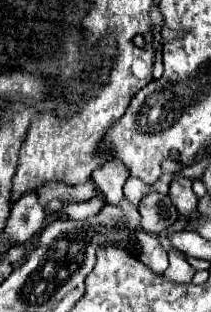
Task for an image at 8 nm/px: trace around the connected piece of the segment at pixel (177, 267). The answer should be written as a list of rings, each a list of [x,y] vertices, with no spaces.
[[[171,252],[169,254],[169,268],[163,274],[169,282],[189,284],[191,278],[193,278],[193,274],[195,274],[195,270],[185,262],[183,256],[179,256],[179,252]]]

